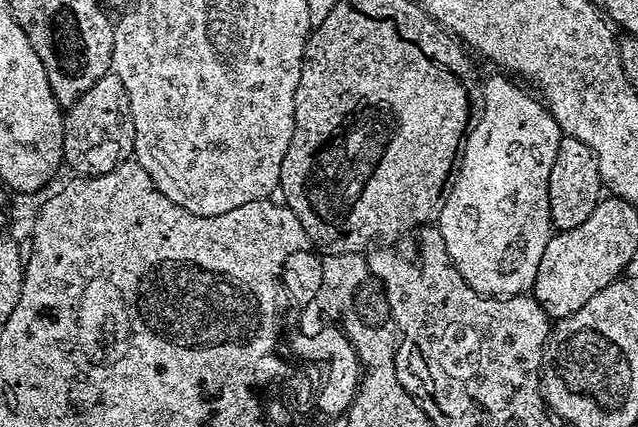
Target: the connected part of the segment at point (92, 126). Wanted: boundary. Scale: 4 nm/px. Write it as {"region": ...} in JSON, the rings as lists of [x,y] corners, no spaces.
{"region":[[[113,73],[100,77],[88,93],[84,93],[71,107],[65,108],[62,116],[62,158],[65,166],[74,170],[73,174],[78,177],[91,175],[103,175],[112,173],[121,163],[127,162],[134,153],[134,126],[130,116],[128,97],[124,93],[124,85],[120,85],[120,77]]]}

